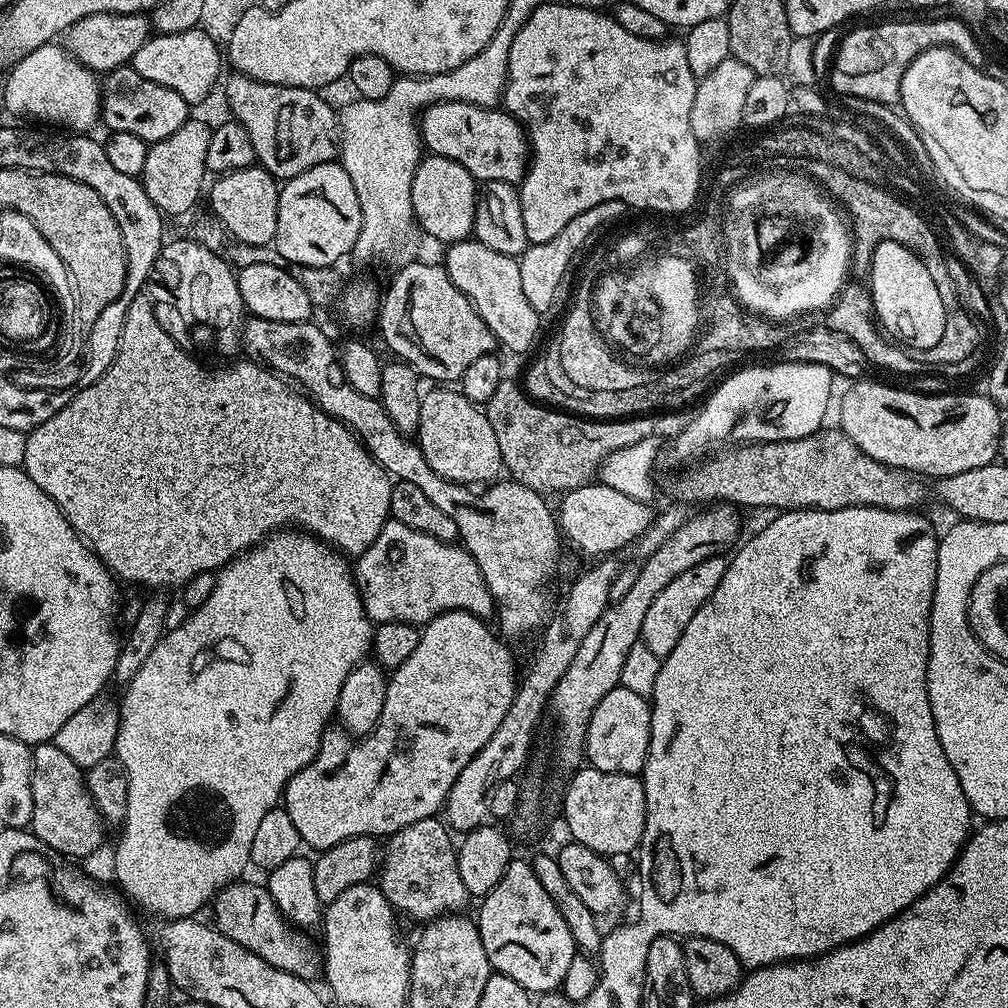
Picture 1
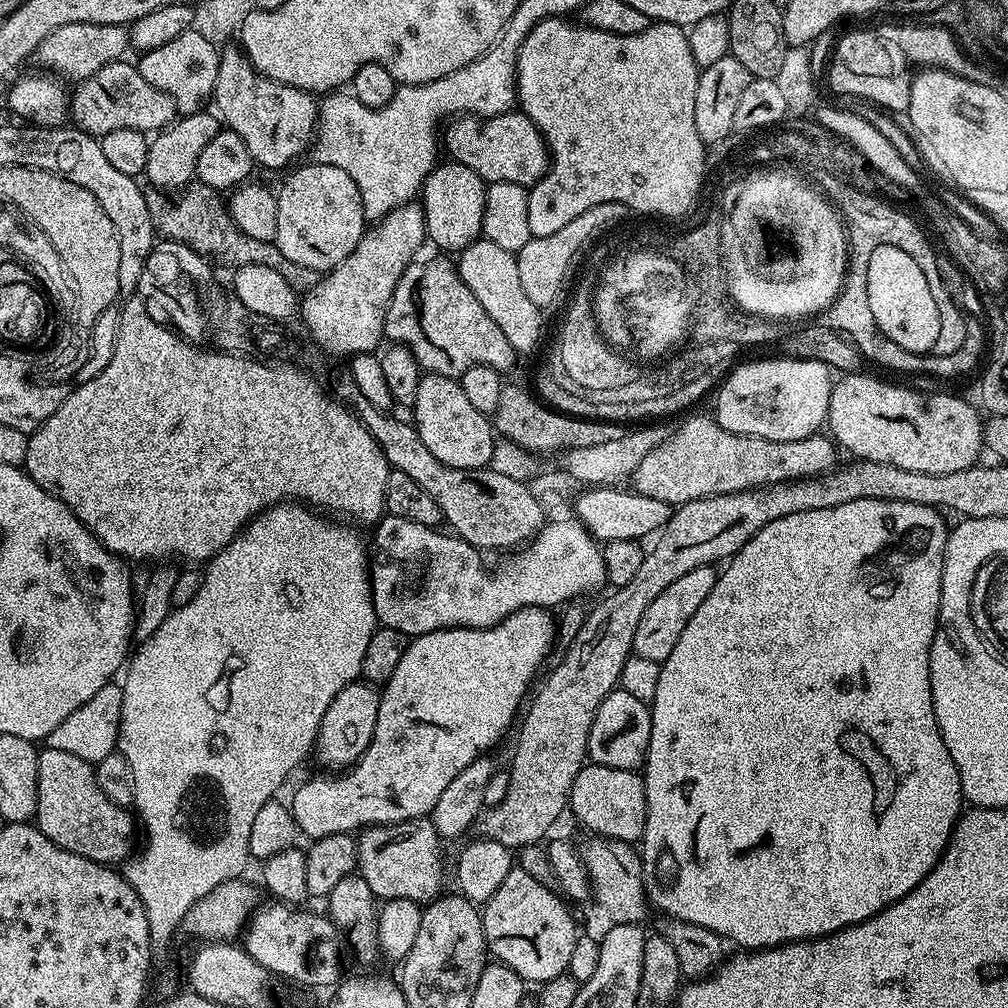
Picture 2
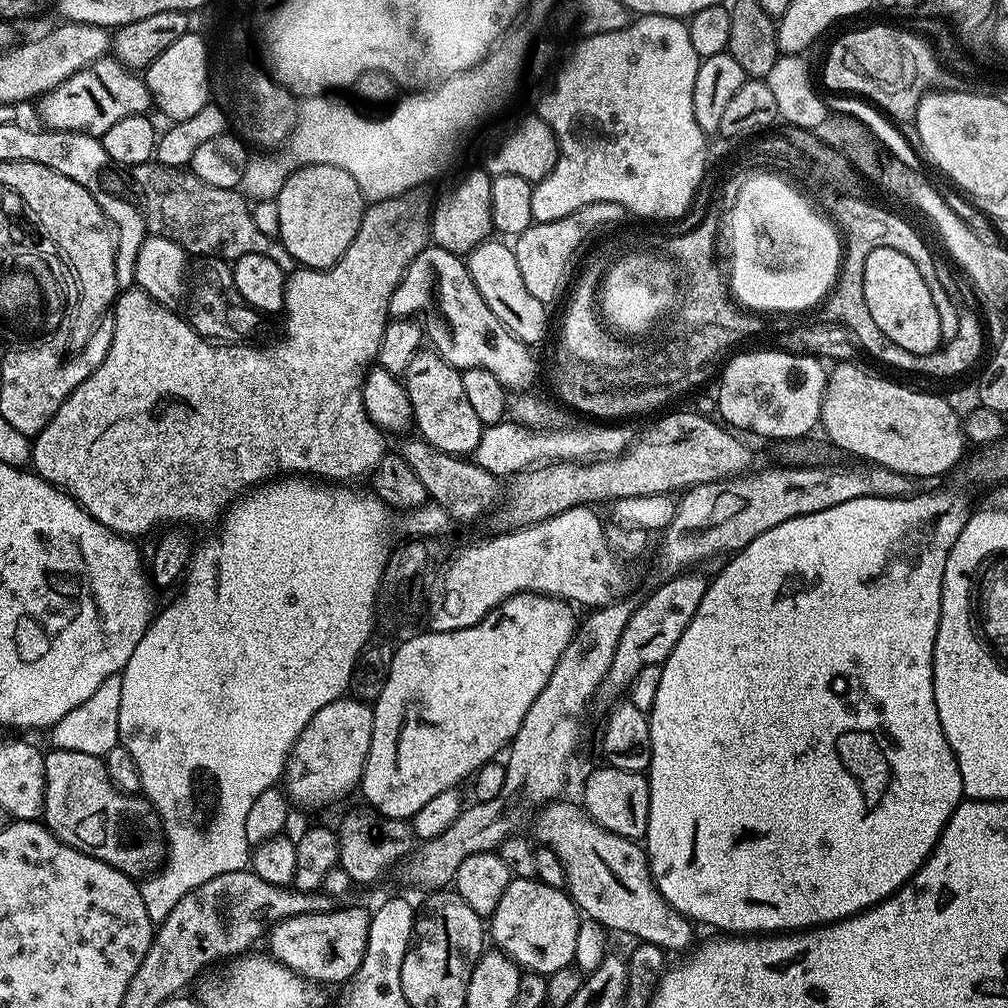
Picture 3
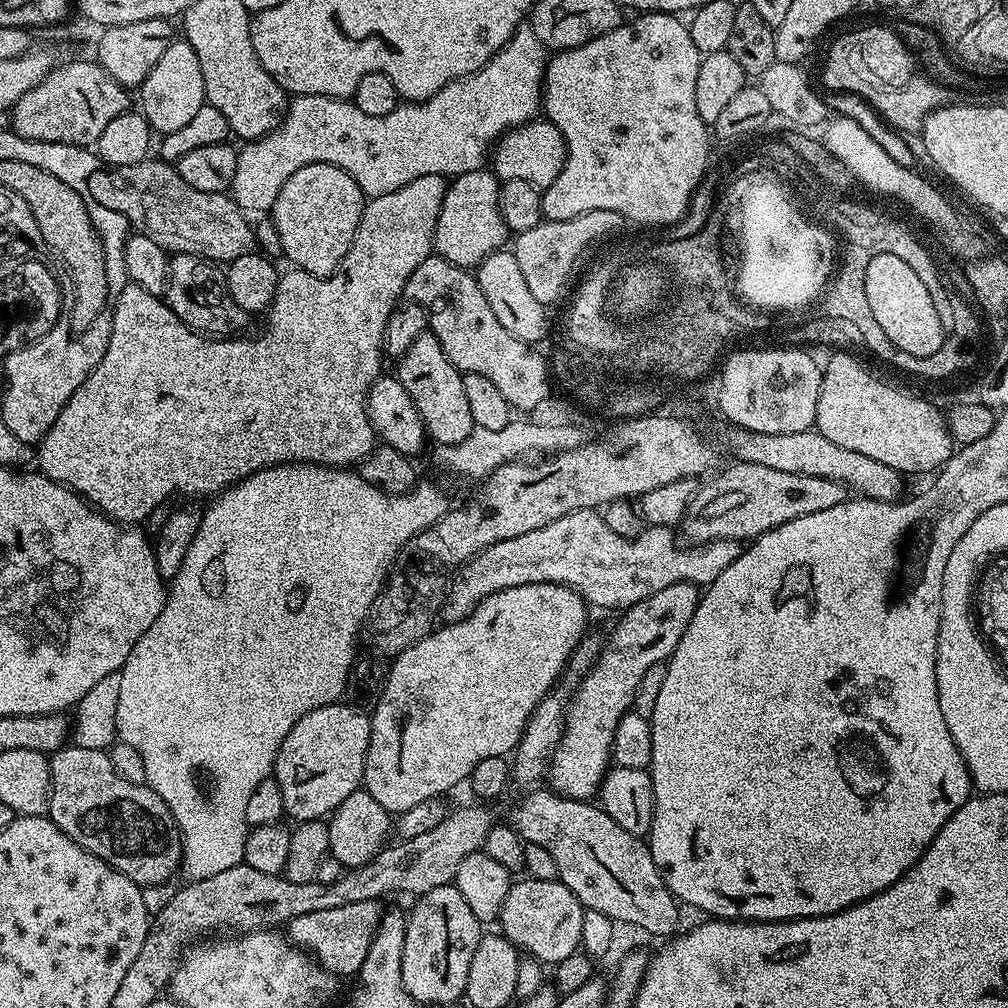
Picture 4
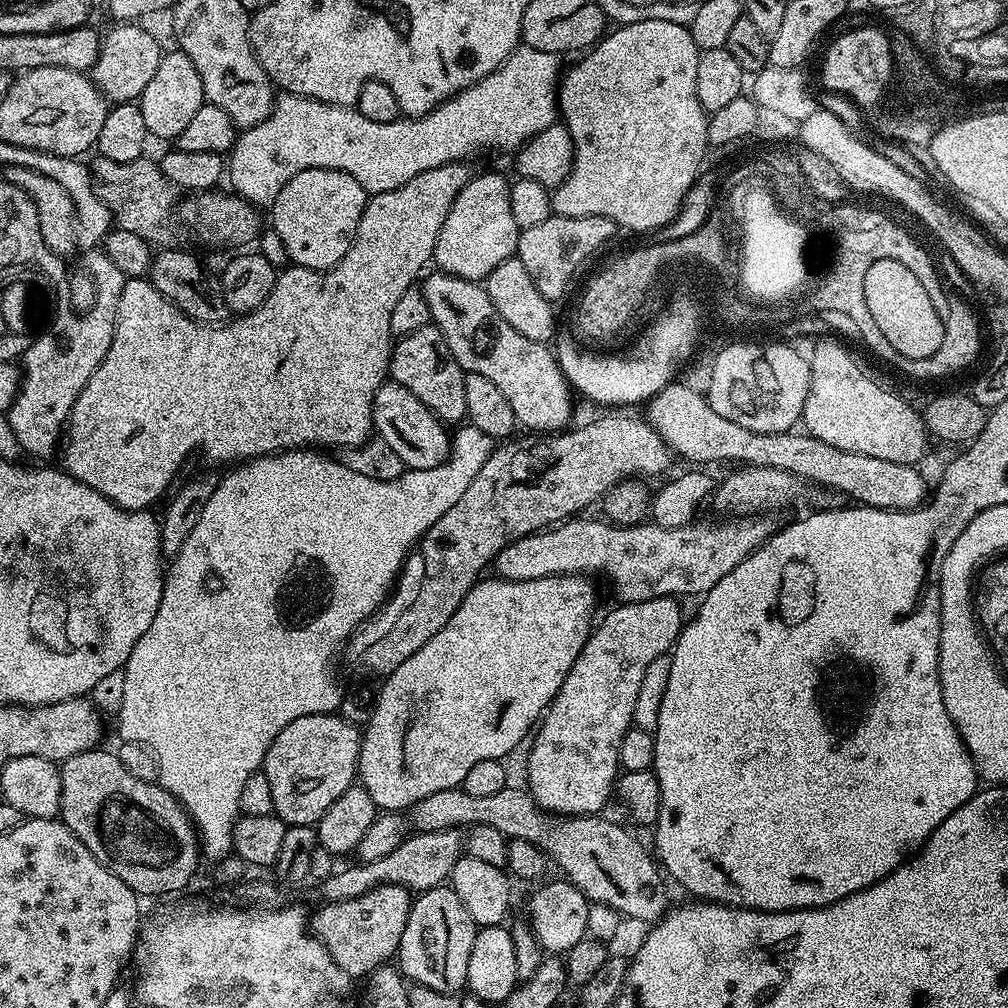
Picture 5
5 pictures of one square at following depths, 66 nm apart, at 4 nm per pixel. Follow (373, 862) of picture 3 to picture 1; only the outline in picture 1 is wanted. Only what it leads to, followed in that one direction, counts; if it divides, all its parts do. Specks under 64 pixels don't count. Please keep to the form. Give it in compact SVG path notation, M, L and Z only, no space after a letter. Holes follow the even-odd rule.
M436 816L414 822L387 837L388 849L385 852L383 849L382 863L378 868L378 887L397 913L404 915L405 912L406 915L420 920L419 922L431 922L437 920L439 916L460 914L465 911L464 907L470 903L470 897L466 886L462 886L462 874L458 874L457 845L454 840L452 844L452 839L454 836L447 823Z

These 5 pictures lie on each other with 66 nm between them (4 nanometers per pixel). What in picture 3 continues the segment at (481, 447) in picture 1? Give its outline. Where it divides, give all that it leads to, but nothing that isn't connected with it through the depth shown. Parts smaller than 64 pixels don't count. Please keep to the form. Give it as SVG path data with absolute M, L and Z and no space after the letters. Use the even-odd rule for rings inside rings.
M421 350L404 372L402 383L410 398L415 431L420 431L417 433L427 444L452 456L464 458L475 453L479 446L482 425L478 414L474 414L470 401L466 399L460 373L461 369L447 364L435 351Z

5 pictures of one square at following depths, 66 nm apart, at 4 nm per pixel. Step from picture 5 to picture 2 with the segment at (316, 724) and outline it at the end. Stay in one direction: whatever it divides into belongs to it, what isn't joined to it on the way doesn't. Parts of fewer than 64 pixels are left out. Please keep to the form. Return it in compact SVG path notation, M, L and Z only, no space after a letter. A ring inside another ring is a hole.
M358 680L340 690L337 698L330 702L330 707L320 723L314 749L319 762L328 768L338 768L334 770L344 770L359 761L372 741L379 705L379 691L366 682Z

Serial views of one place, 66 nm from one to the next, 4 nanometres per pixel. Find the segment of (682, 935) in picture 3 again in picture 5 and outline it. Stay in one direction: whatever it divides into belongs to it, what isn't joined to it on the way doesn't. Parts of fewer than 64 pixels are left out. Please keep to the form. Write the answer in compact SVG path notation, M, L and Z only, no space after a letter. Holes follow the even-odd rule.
M509 786L487 798L474 798L466 794L463 787L438 790L438 794L430 794L430 798L422 798L412 805L410 820L417 833L451 828L464 830L477 824L502 830L509 840L530 842L542 849L555 867L557 864L564 871L561 872L563 879L578 889L589 902L610 906L621 917L641 920L645 926L655 924L669 911L670 903L664 893L665 877L653 853L649 849L647 852L622 825L603 820L605 817L600 814L551 815L536 805L536 799L530 792L520 788Z

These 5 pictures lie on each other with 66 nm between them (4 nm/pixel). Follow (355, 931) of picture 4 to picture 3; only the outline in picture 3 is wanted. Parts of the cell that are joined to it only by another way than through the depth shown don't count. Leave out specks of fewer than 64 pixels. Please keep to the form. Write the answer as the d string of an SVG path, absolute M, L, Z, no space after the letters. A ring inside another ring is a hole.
M342 908L330 912L298 914L294 918L278 920L267 933L267 951L272 959L305 976L321 986L343 985L358 970L368 941L369 909Z

